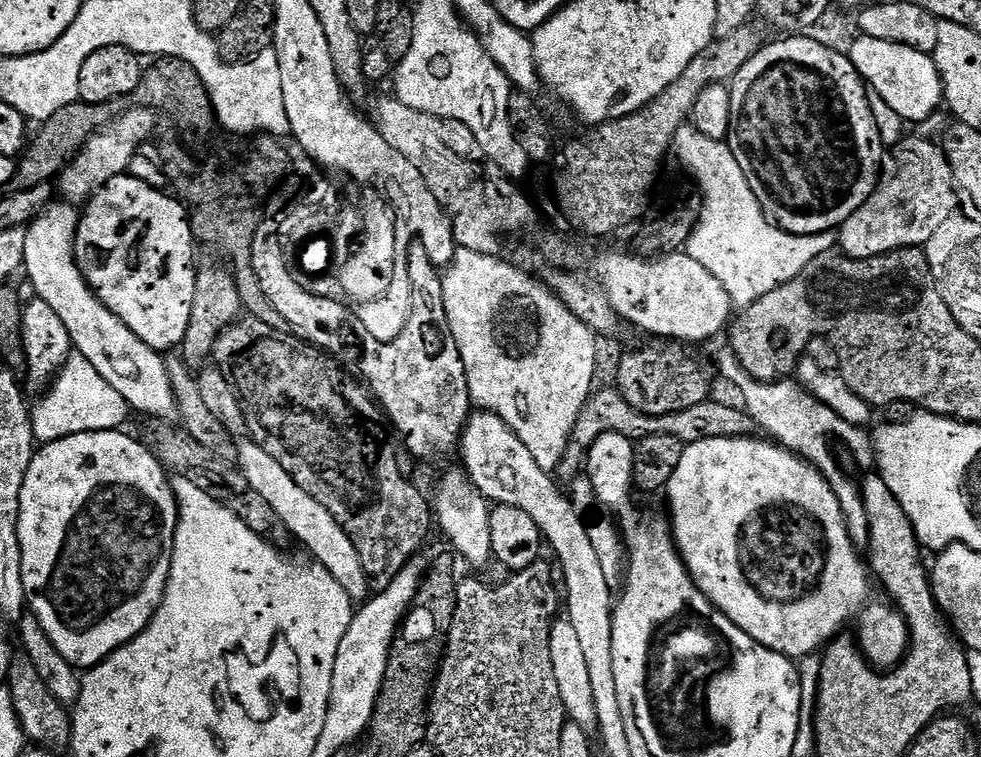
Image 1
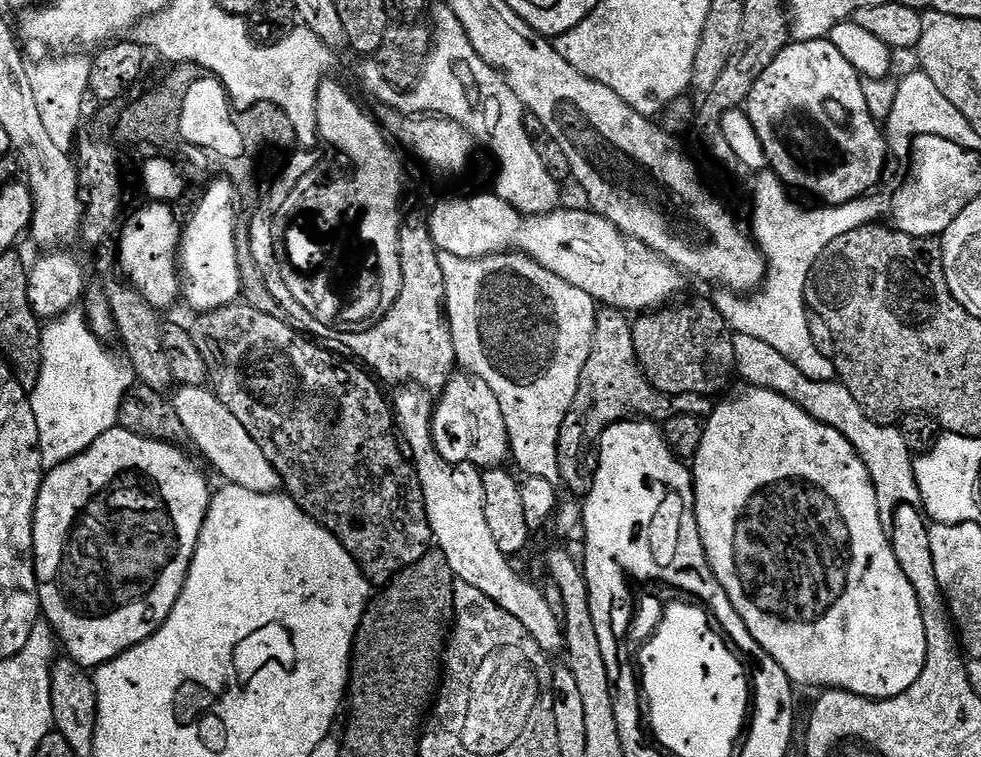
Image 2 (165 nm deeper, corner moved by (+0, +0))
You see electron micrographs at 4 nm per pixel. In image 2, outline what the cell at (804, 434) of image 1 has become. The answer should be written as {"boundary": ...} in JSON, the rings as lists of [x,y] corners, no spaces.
{"boundary":[[[733,335],[732,345],[736,355],[736,372],[745,381],[745,385],[754,388],[765,388],[782,394],[782,398],[790,398],[810,418],[838,430],[848,439],[862,458],[866,470],[876,487],[876,499],[885,505],[920,504],[920,491],[914,474],[914,454],[906,446],[906,438],[900,433],[899,427],[885,426],[876,423],[862,412],[853,395],[839,379],[830,382],[814,382],[814,378],[806,378],[790,358],[778,354],[774,346],[761,342],[758,338]]]}

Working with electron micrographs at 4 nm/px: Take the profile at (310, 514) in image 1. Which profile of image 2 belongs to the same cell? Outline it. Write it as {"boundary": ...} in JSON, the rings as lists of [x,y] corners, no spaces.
{"boundary":[[[196,385],[180,386],[171,397],[174,410],[178,410],[178,418],[186,426],[191,443],[196,443],[201,454],[217,468],[229,484],[237,484],[246,490],[255,492],[280,492],[282,481],[276,467],[262,454],[262,446],[250,438],[246,426],[226,410],[224,403],[216,396],[211,387]]]}

